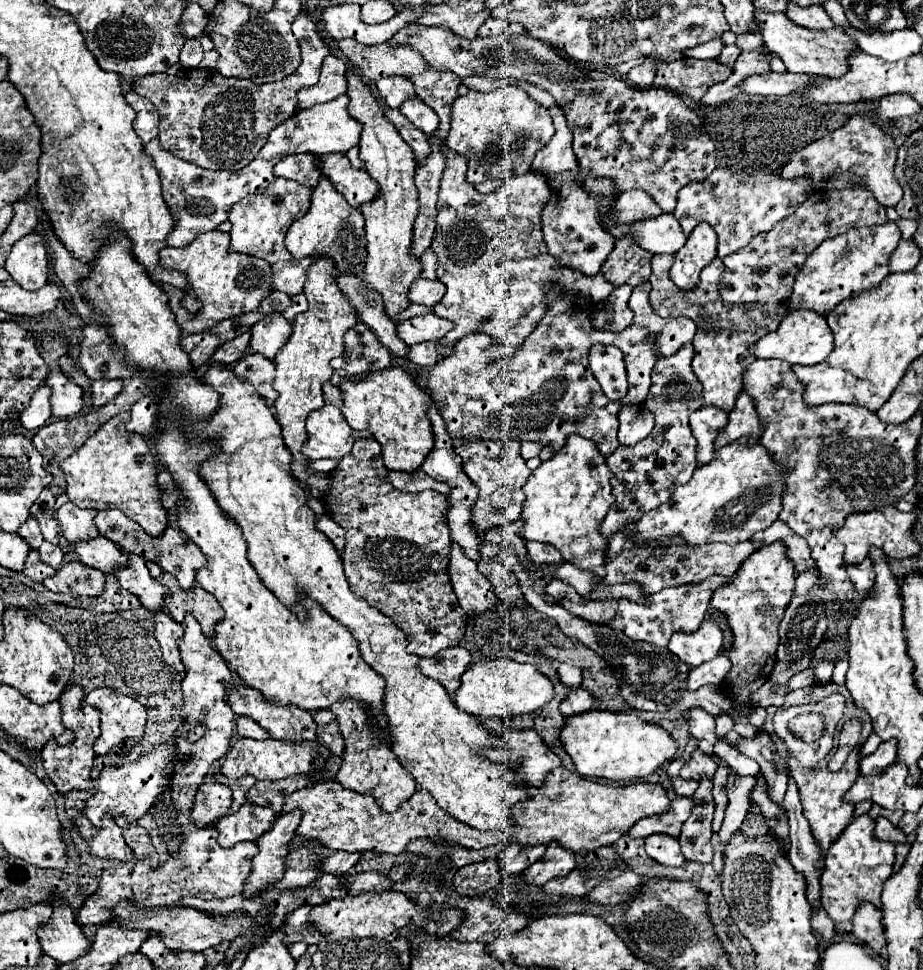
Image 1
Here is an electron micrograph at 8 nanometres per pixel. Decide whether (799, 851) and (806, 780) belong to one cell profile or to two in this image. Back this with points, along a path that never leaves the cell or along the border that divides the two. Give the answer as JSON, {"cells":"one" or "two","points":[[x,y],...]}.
{"cells":"two","points":[[789,775],[793,777],[793,781],[797,784],[802,812],[805,819],[809,822],[813,837],[816,839],[816,844],[824,852]]}

